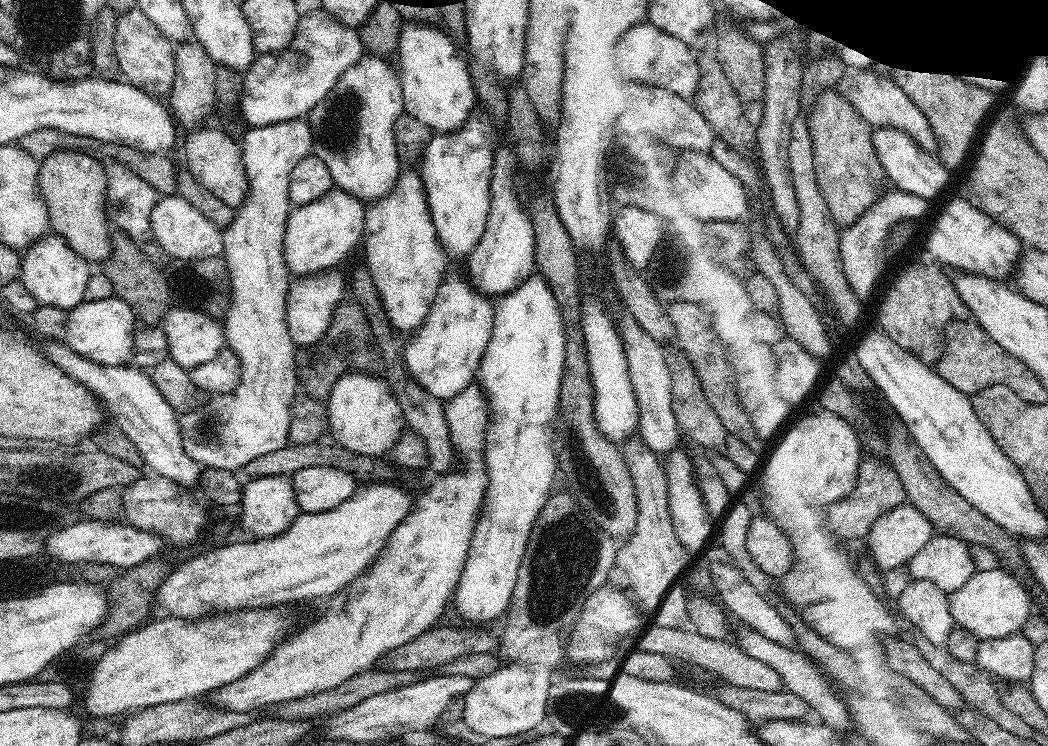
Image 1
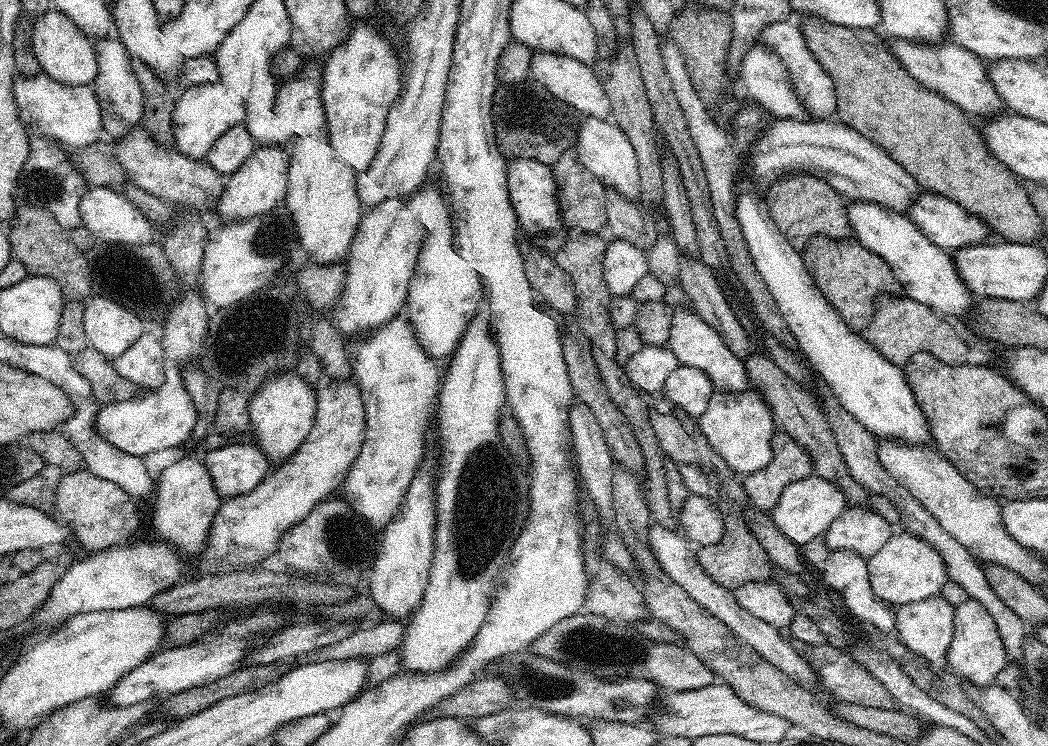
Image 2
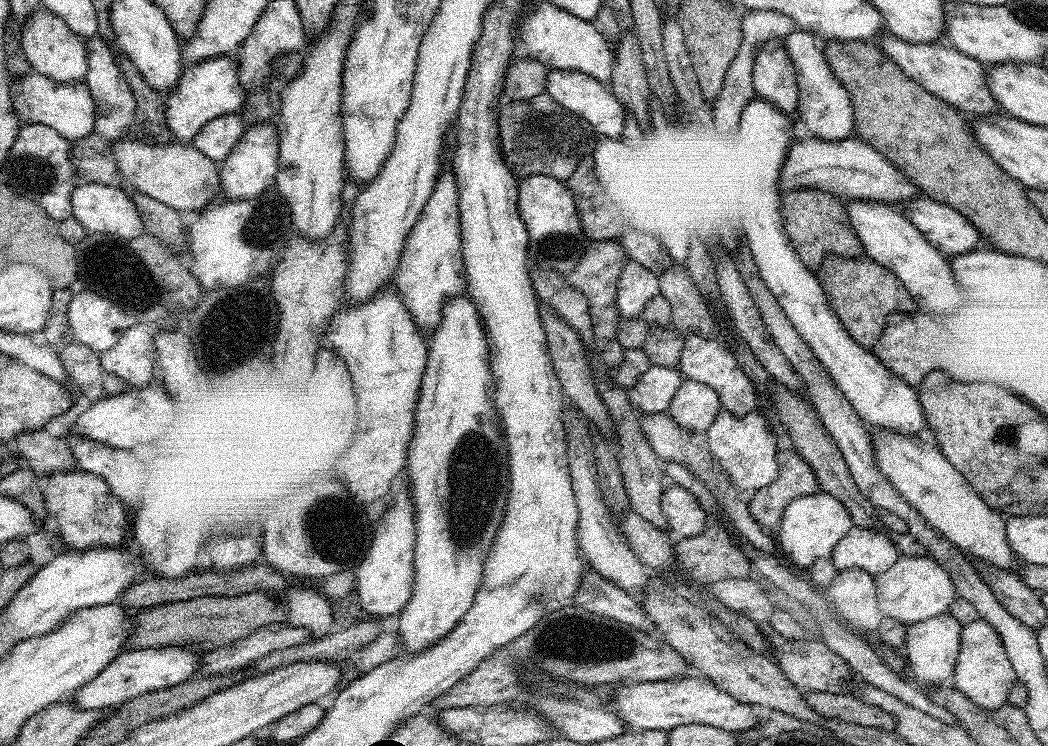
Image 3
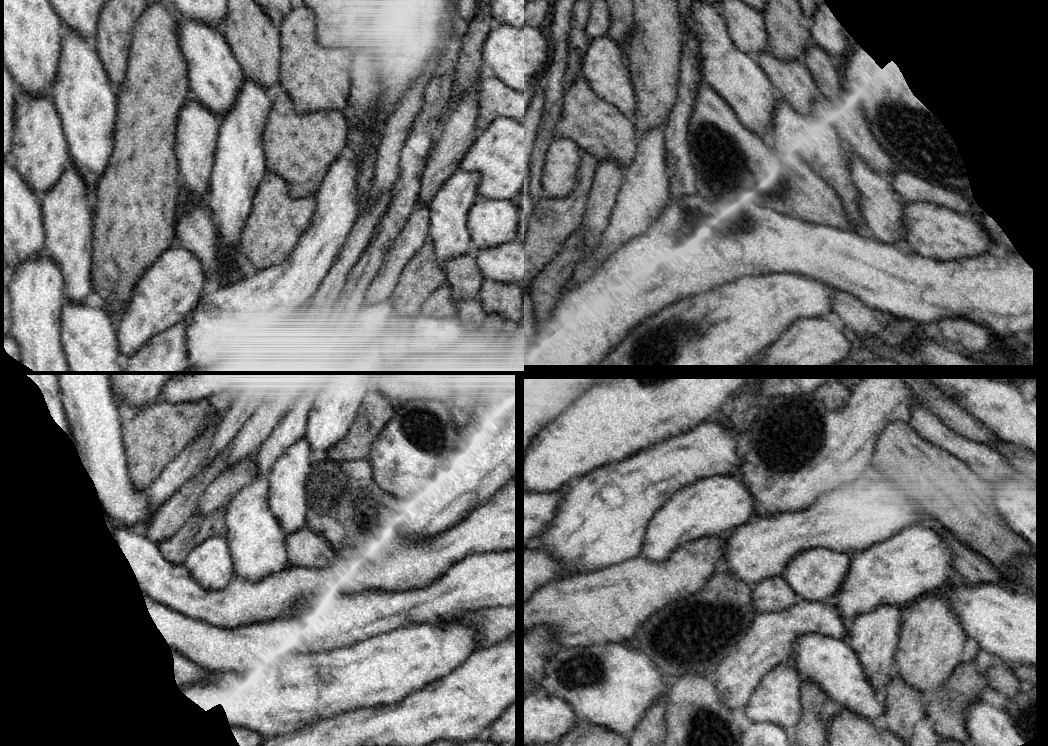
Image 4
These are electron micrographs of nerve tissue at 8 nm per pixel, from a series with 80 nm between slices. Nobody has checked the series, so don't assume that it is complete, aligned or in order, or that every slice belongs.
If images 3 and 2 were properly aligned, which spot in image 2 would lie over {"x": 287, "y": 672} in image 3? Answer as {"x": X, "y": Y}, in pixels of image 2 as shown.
{"x": 300, "y": 683}

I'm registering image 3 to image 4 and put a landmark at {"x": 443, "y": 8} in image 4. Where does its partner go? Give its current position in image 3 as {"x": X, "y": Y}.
{"x": 892, "y": 497}

